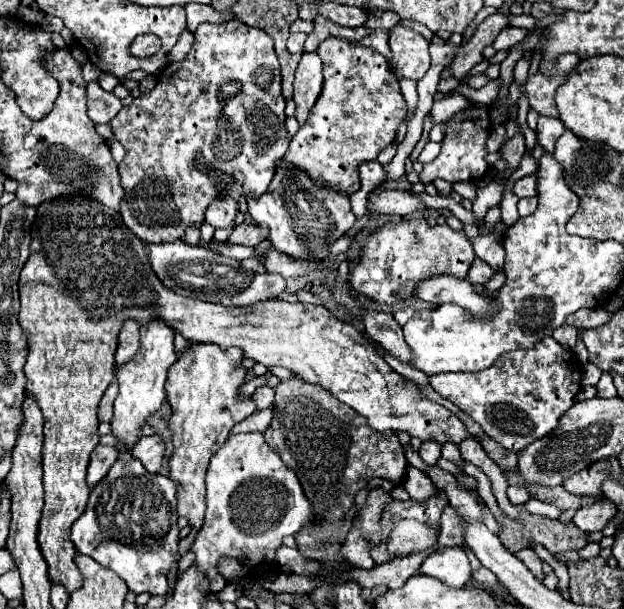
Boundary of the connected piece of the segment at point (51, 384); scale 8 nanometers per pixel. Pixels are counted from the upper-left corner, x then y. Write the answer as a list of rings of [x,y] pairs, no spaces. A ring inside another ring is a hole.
[[[61,195],[59,199],[49,199],[47,203],[41,203],[37,207],[37,217],[33,221],[33,227],[31,227],[31,255],[21,271],[21,277],[19,277],[19,293],[21,293],[21,311],[19,311],[19,325],[25,329],[27,337],[29,337],[29,355],[27,355],[27,363],[23,367],[25,371],[25,377],[27,377],[27,393],[37,401],[39,409],[43,411],[43,417],[45,417],[45,425],[43,425],[43,437],[45,437],[45,443],[43,443],[43,487],[45,487],[45,505],[43,505],[43,517],[39,521],[39,547],[41,547],[41,553],[49,565],[49,579],[55,581],[55,583],[63,583],[65,589],[71,593],[75,589],[81,587],[81,575],[79,575],[79,569],[75,565],[75,545],[71,543],[71,525],[75,523],[75,519],[79,519],[79,515],[85,511],[85,505],[87,505],[87,499],[89,499],[89,487],[85,483],[85,473],[87,473],[87,465],[89,465],[89,455],[91,451],[97,447],[99,443],[99,433],[97,433],[97,427],[99,427],[99,421],[97,421],[97,403],[101,401],[103,393],[107,391],[107,387],[111,385],[111,381],[115,379],[115,347],[117,347],[117,335],[123,327],[123,321],[125,319],[135,319],[141,327],[149,323],[149,319],[157,319],[157,321],[163,321],[167,323],[167,327],[171,327],[175,333],[183,335],[185,339],[189,339],[191,343],[217,343],[219,347],[239,347],[243,351],[243,357],[247,359],[253,359],[253,361],[259,361],[263,363],[265,367],[271,367],[271,365],[281,365],[281,367],[287,367],[289,371],[301,375],[307,383],[317,383],[325,389],[329,389],[341,403],[353,407],[357,413],[361,413],[363,417],[367,417],[369,425],[377,431],[407,431],[411,437],[419,437],[421,441],[429,441],[429,439],[435,439],[437,443],[447,443],[447,441],[453,441],[453,443],[461,443],[465,437],[469,437],[463,421],[451,413],[449,409],[445,409],[443,405],[439,403],[433,403],[429,399],[421,399],[419,395],[419,389],[417,385],[411,381],[407,383],[399,373],[395,373],[379,355],[377,351],[365,341],[365,337],[349,323],[337,319],[327,307],[317,307],[317,305],[305,305],[305,303],[287,303],[287,301],[279,301],[279,299],[269,299],[269,301],[261,301],[261,303],[255,303],[251,307],[221,307],[221,305],[215,305],[215,303],[205,303],[201,299],[187,299],[187,297],[181,297],[181,295],[175,295],[175,291],[163,287],[163,283],[159,283],[159,277],[155,275],[155,271],[151,269],[151,263],[147,259],[147,251],[145,251],[145,245],[143,241],[131,233],[127,229],[127,225],[121,221],[121,215],[117,211],[111,211],[109,207],[103,207],[99,201],[87,197],[87,195]]]

